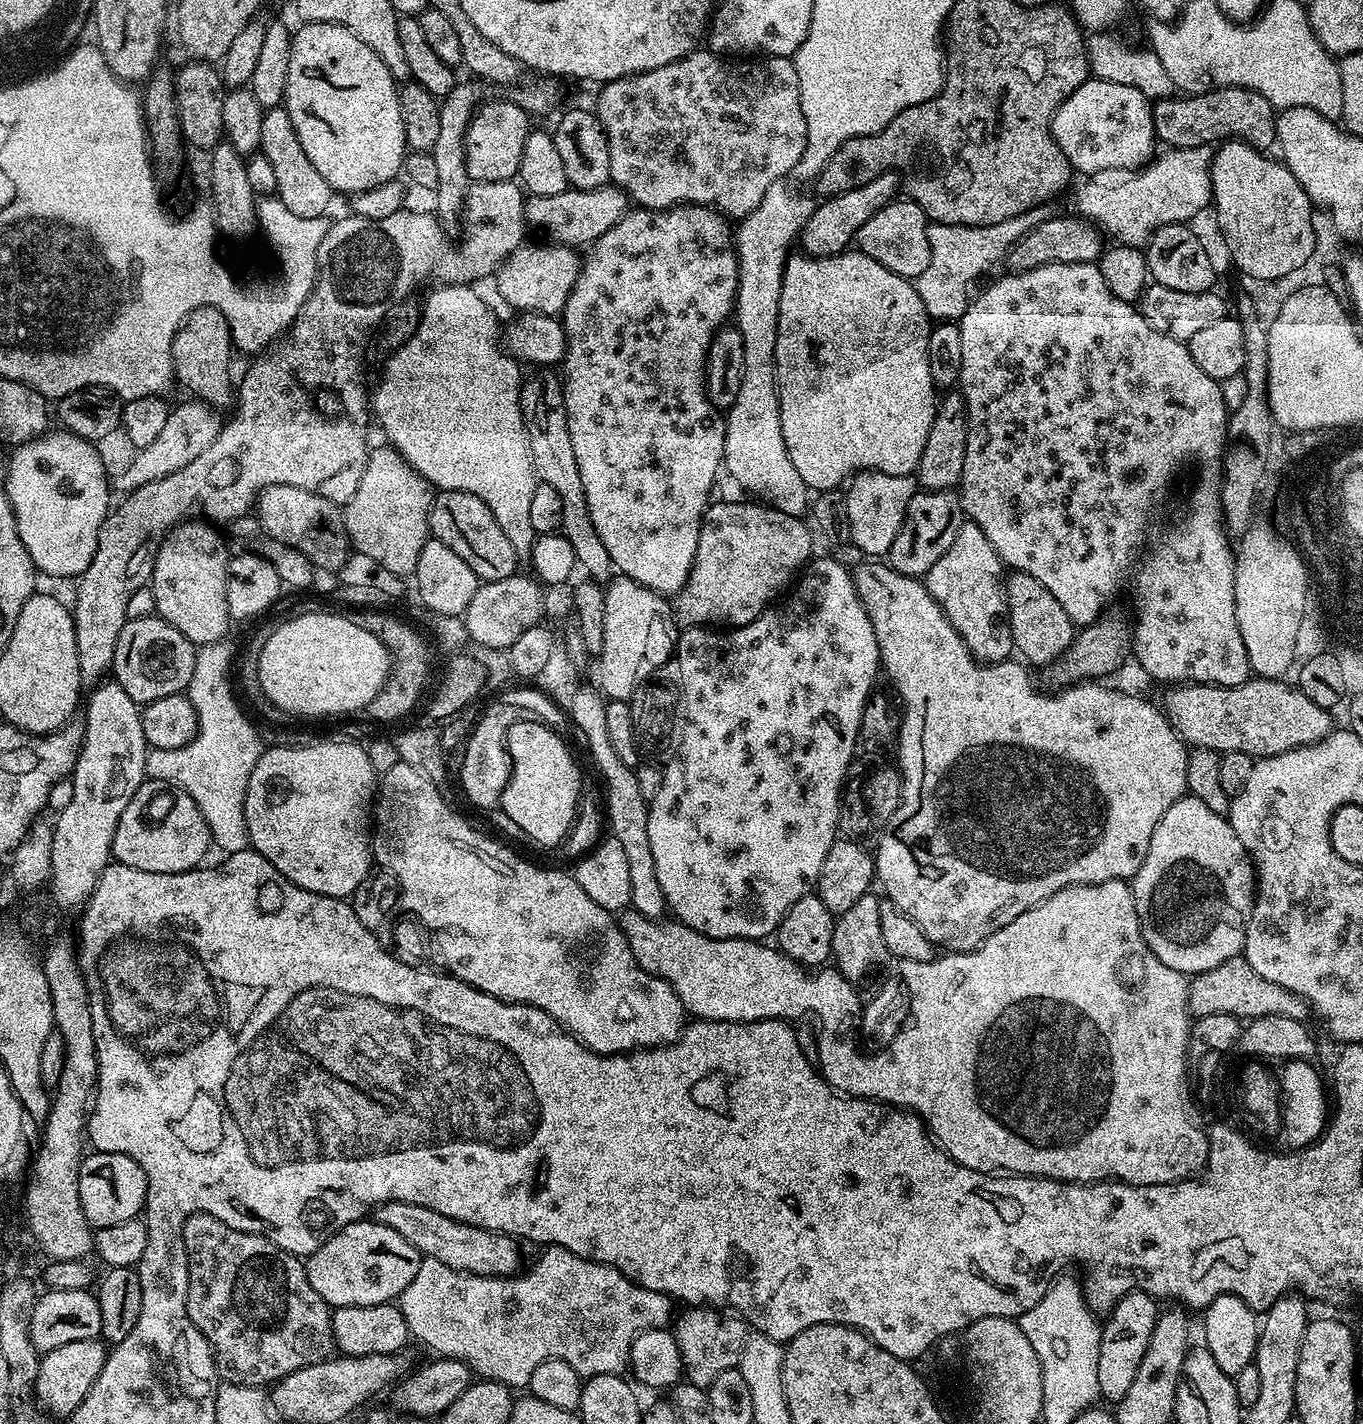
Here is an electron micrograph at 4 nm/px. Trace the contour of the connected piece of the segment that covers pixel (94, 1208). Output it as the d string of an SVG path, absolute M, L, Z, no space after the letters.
M89 1151L80 1163L78 1174L78 1198L93 1229L118 1226L118 1222L135 1220L144 1211L144 1199L148 1183L144 1172L126 1154Z

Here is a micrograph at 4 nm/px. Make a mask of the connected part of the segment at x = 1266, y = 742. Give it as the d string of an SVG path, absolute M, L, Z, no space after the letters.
M1250 678L1244 684L1223 688L1217 684L1181 684L1167 689L1162 703L1162 711L1169 724L1176 730L1176 735L1189 745L1197 744L1200 748L1209 748L1212 752L1227 754L1241 752L1253 758L1277 756L1307 744L1317 744L1333 731L1333 713L1327 708L1310 702L1299 686L1292 688L1283 679L1266 680Z

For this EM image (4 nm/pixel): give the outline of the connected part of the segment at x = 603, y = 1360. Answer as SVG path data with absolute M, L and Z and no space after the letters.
M548 1246L541 1252L544 1253L529 1268L527 1265L523 1270L510 1276L479 1276L470 1272L459 1272L437 1260L421 1259L418 1274L414 1274L414 1282L410 1282L410 1286L406 1286L404 1293L398 1297L398 1307L406 1318L409 1333L415 1339L417 1336L426 1347L433 1348L436 1351L433 1353L437 1357L460 1360L468 1365L477 1377L485 1380L496 1380L499 1384L506 1384L513 1390L519 1390L520 1387L523 1389L528 1385L530 1374L534 1374L534 1370L538 1370L538 1366L542 1366L542 1362L547 1360L561 1360L570 1366L574 1366L574 1370L582 1378L623 1373L629 1367L632 1344L638 1338L638 1334L642 1334L651 1328L669 1327L674 1316L674 1311L672 1312L673 1297L663 1292L646 1290L642 1285L636 1284L630 1277L620 1273L617 1268L611 1268L608 1264L599 1264L593 1260L583 1260L581 1256L576 1256L565 1248Z

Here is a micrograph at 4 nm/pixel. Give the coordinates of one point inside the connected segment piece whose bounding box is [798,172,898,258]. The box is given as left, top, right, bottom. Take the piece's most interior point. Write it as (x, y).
(831, 229)

